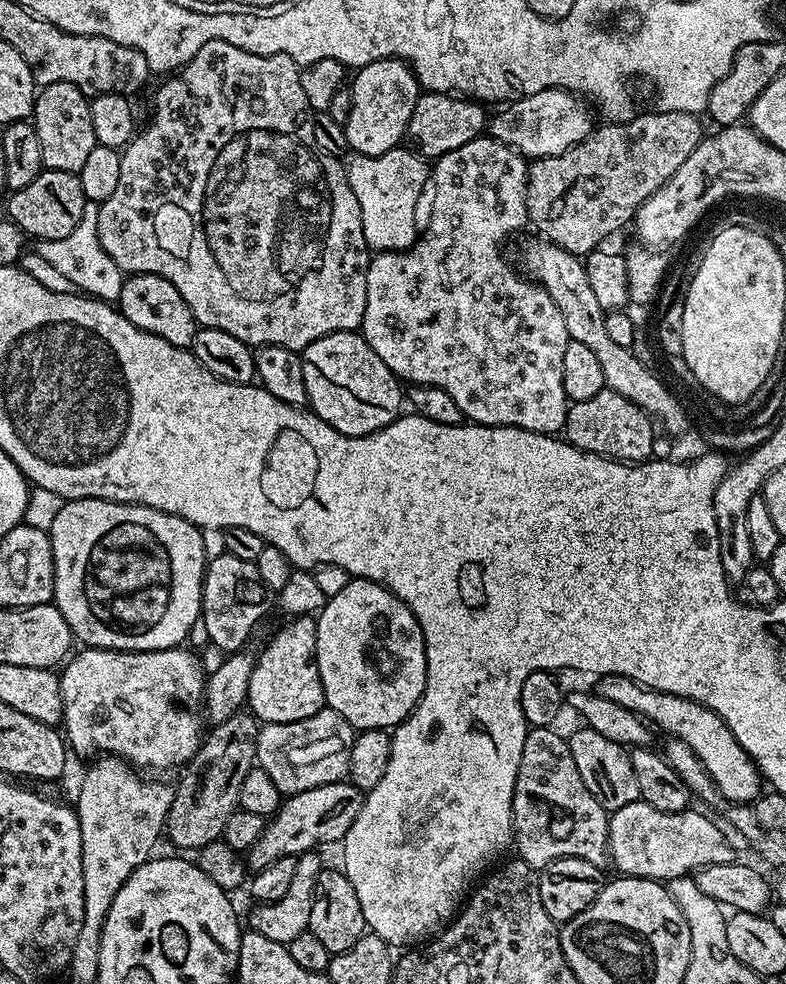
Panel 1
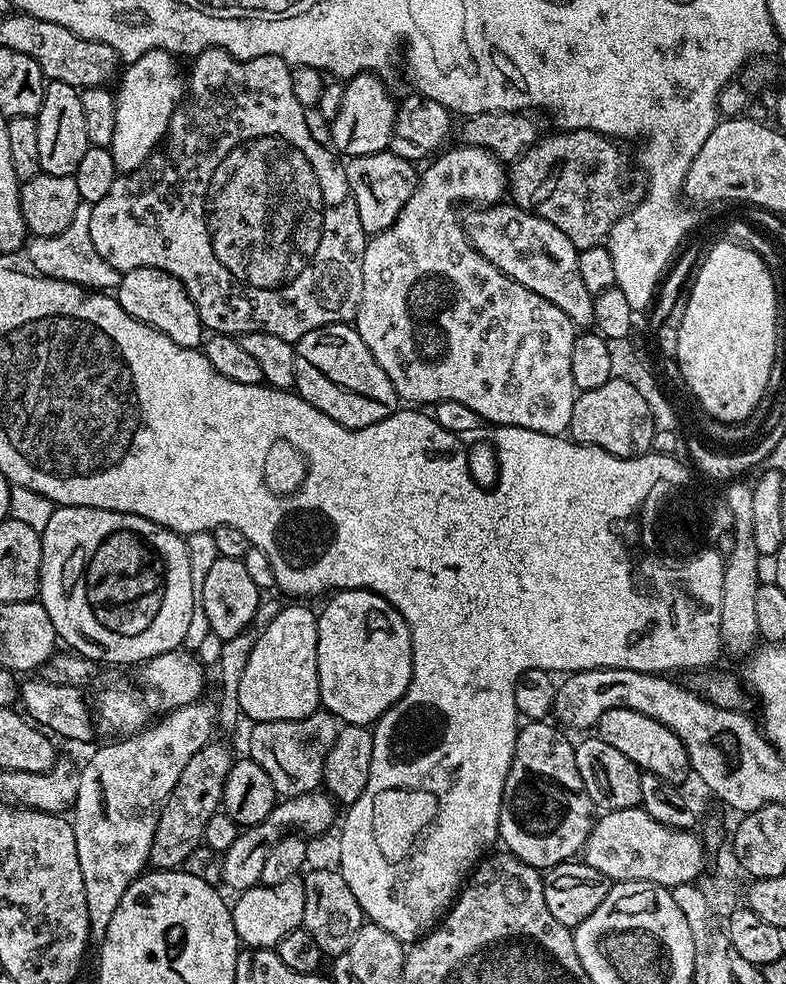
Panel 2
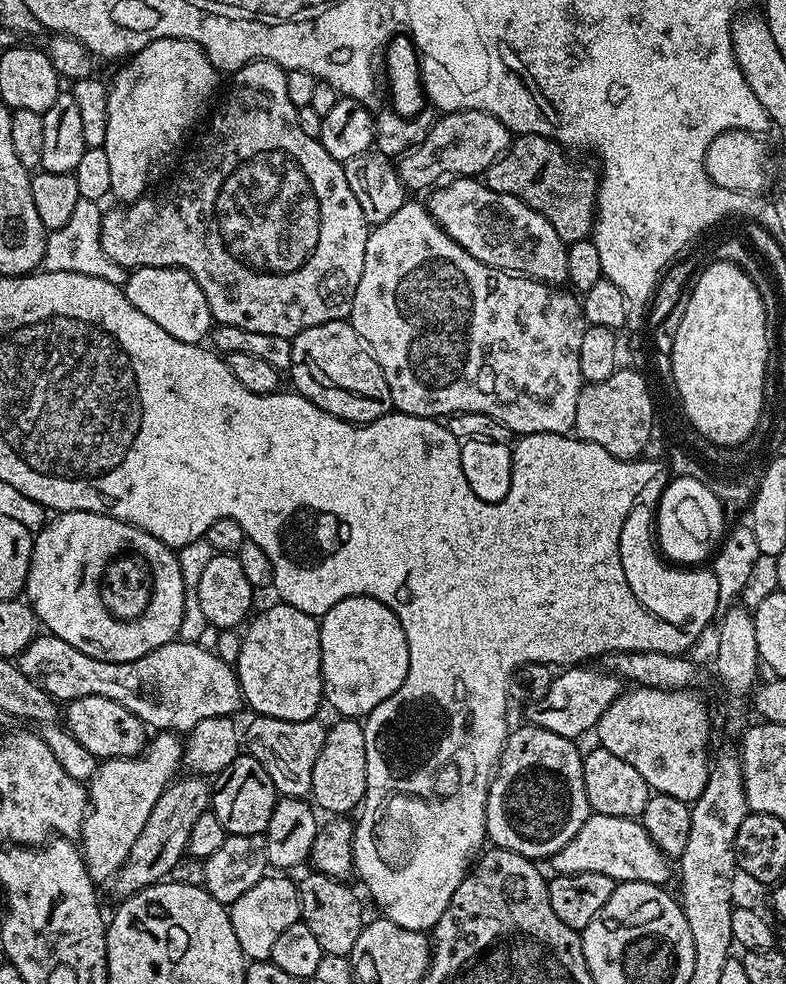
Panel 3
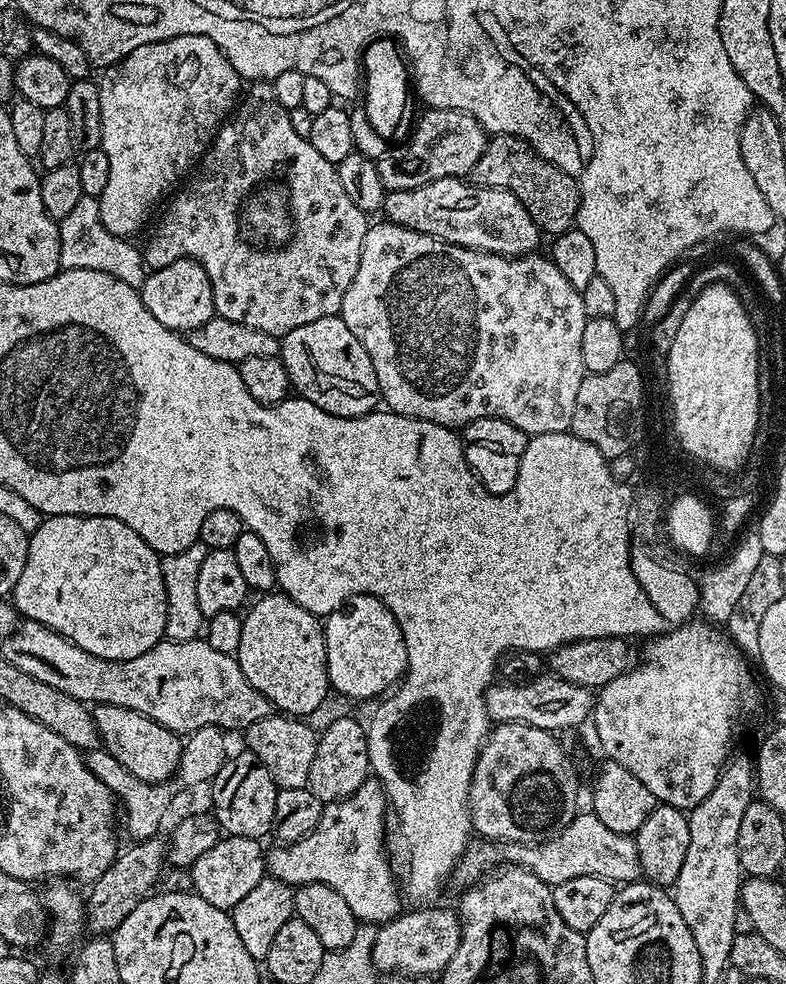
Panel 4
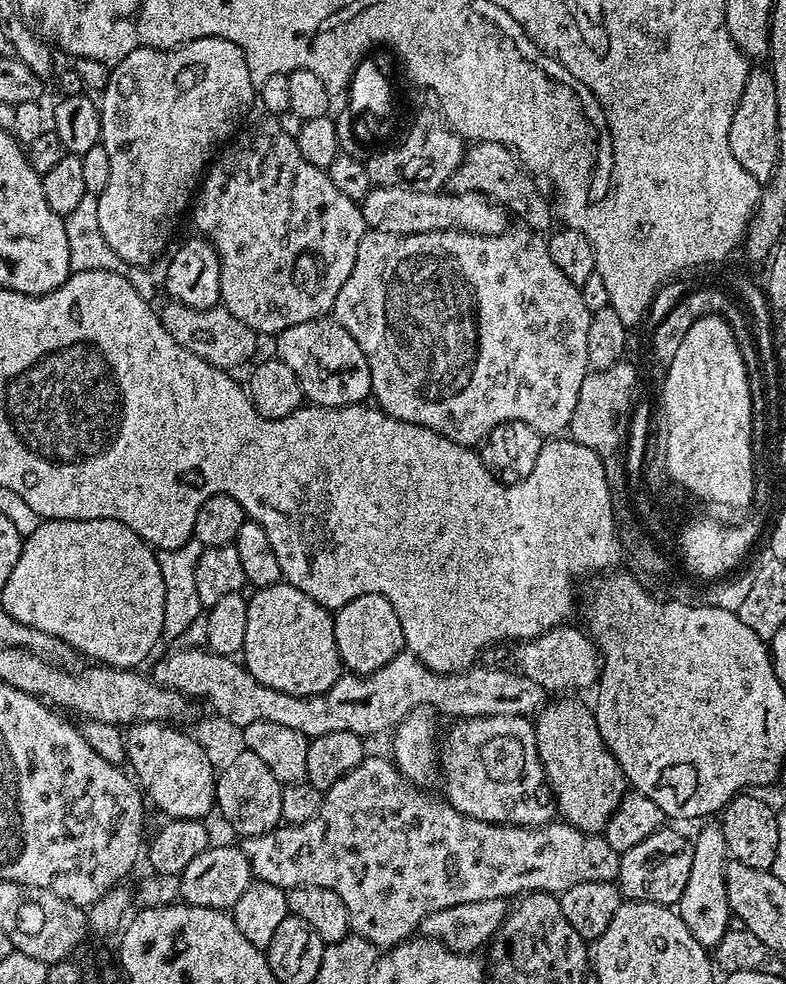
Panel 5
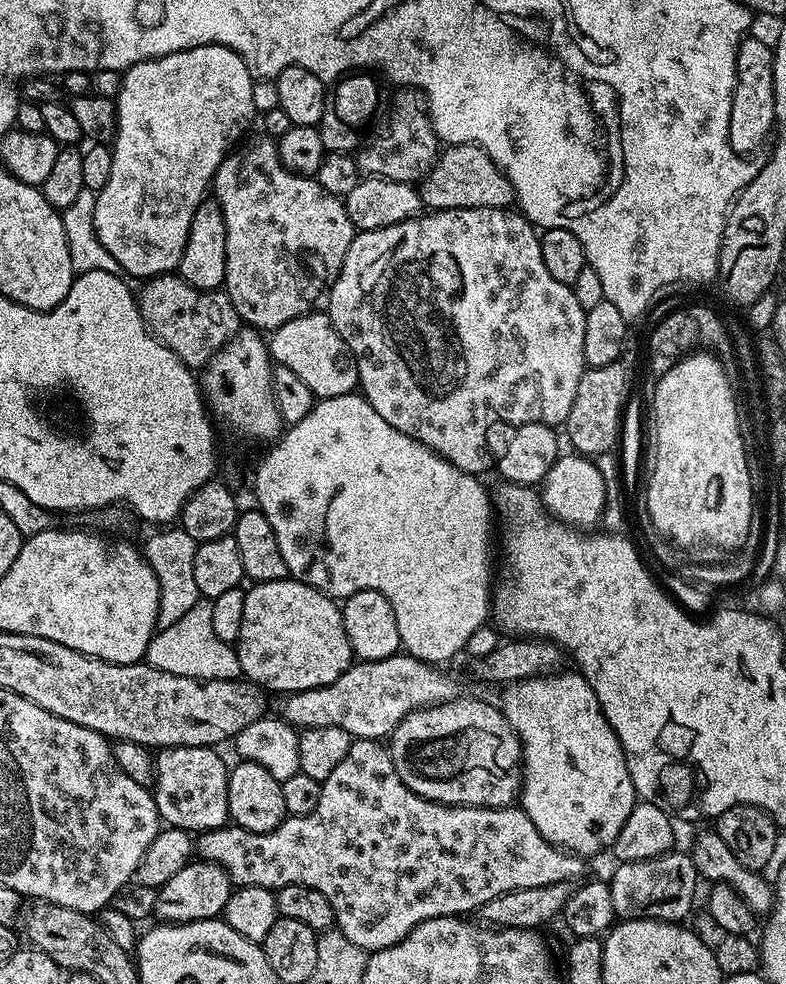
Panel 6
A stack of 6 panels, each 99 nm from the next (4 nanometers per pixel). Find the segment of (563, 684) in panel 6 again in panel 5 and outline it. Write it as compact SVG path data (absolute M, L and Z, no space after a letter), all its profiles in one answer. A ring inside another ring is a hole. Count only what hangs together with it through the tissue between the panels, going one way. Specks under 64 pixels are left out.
M556 698L534 716L536 749L544 767L546 783L561 819L583 832L601 833L622 802L626 781L622 766L606 746L598 730L595 711L580 698Z

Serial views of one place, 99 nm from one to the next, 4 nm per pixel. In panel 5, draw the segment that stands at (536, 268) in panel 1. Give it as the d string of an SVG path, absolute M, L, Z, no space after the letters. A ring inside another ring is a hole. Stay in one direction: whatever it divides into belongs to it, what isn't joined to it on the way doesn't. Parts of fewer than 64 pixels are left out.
M402 186L372 187L366 198L359 201L364 219L365 229L374 232L389 232L391 236L426 236L429 234L500 234L509 227L510 213L495 200L475 192L474 194L458 194L441 190L439 192L423 192Z

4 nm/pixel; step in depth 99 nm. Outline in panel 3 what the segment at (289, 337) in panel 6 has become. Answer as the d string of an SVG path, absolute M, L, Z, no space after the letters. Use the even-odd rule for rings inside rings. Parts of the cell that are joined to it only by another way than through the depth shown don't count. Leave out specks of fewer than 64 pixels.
M348 320L322 322L322 326L310 326L291 337L291 341L291 387L307 400L314 402L322 410L334 414L339 420L349 420L352 424L369 424L393 411L390 386L386 386L386 378L378 362L372 357L367 346L361 342L359 334L352 329Z

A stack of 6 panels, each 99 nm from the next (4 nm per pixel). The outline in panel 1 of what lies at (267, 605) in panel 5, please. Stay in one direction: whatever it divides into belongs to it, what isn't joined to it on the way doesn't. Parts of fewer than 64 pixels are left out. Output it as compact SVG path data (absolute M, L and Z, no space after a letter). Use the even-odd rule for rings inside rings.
M311 615L298 616L289 619L272 636L272 641L259 649L256 657L256 664L253 667L253 673L250 674L249 692L247 698L247 707L252 716L255 717L261 725L266 724L289 724L298 722L302 718L310 718L318 714L318 710L325 707L324 691L322 682L318 674L316 665L316 622Z

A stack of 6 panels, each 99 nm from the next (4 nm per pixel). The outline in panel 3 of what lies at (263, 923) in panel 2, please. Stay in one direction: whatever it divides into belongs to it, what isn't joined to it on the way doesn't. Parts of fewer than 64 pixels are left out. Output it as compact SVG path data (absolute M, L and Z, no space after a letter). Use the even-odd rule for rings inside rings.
M265 874L242 898L238 898L228 908L228 917L230 926L234 926L234 934L238 938L238 946L242 946L242 954L249 961L267 960L270 957L270 949L273 948L274 942L290 926L301 923L300 919L300 885L294 879L291 880L288 874Z

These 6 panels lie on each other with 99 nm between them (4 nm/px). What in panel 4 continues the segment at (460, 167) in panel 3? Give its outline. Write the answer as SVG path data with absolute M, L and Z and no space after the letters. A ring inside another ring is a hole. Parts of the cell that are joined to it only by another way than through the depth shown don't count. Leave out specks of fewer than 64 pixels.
M428 108L421 114L412 132L412 141L376 160L378 176L388 192L414 190L418 186L438 182L438 178L464 178L474 170L474 162L482 158L489 139L489 133L469 112L459 112L453 108Z

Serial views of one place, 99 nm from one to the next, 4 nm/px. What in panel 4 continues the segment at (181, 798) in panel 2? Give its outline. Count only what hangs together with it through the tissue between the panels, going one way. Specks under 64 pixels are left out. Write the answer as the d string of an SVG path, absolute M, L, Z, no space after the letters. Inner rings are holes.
M155 838L133 843L119 853L114 863L97 880L93 880L86 892L86 928L92 934L111 934L116 927L161 883L166 868L166 844Z

